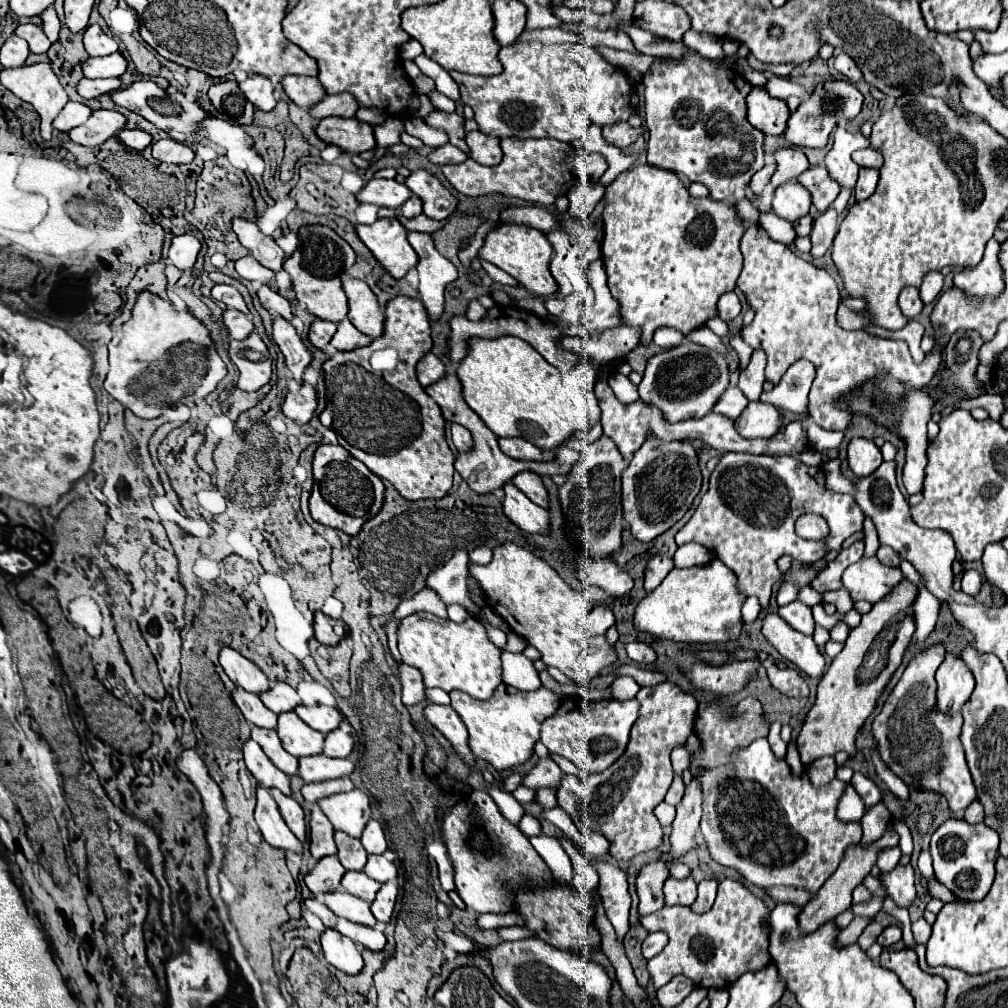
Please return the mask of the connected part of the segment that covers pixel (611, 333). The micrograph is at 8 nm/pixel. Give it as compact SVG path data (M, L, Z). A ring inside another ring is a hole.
M619 327L604 330L592 338L566 336L558 345L568 351L606 362L626 356L639 343L639 329Z

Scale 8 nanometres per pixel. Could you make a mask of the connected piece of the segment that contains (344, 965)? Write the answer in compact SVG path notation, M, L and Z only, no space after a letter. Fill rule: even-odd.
M325 929L321 935L321 947L327 963L337 967L343 973L357 975L363 969L363 959L361 953L357 951L355 943L347 937L343 937L335 929Z

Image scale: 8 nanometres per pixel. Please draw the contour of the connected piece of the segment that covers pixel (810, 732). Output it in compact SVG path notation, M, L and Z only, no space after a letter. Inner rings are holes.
M905 581L901 583L901 591L893 595L893 599L881 599L881 603L875 603L869 613L863 615L861 623L851 629L843 651L833 659L829 669L819 681L815 703L811 705L809 713L803 719L801 731L797 735L797 751L801 755L801 763L809 765L815 759L835 755L839 751L845 751L849 755L855 753L855 737L859 729L863 727L865 719L873 713L883 689L891 681L895 669L901 665L903 653L913 639L915 623L911 619L911 601L915 599L915 587ZM879 639L877 653L883 653L883 669L871 679L861 679L861 669L865 665L865 657L871 651L873 643Z

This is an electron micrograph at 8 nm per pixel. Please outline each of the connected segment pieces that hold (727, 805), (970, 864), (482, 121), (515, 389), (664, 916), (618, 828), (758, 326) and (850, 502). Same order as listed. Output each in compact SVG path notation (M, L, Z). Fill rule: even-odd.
M765 737L755 739L747 747L733 749L729 763L701 769L693 773L693 779L703 791L703 817L699 829L711 857L723 867L737 869L747 881L763 889L783 885L807 889L811 895L815 895L839 867L847 847L861 841L861 823L847 823L835 817L837 799L841 797L845 783L835 779L833 783L817 789L809 783L807 775L795 779L789 771L789 765L773 755Z
M947 819L931 837L931 858L936 879L967 901L981 901L989 893L997 857L999 835L985 823L969 825L963 819Z
M519 43L513 47L501 47L501 65L503 73L497 77L475 77L467 73L449 71L453 81L459 85L461 103L471 107L475 113L475 121L479 131L497 139L517 137L517 139L541 139L551 137L557 141L579 141L585 135L589 117L583 121L575 121L563 115L561 105L553 103L553 95L549 83L541 79L537 73L537 55L541 51L541 43Z
M513 337L469 339L469 341L467 341L467 355L465 355L465 359L459 363L459 367L457 367L455 373L457 373L459 381L461 381L461 393L463 393L465 403L467 403L467 405L481 417L481 421L483 421L483 423L485 423L497 437L521 437L521 439L525 439L525 441L537 445L539 449L553 449L553 447L565 443L565 439L567 439L569 435L572 435L577 429L585 427L589 430L601 418L601 410L594 394L595 385L593 385L593 389L587 389L587 387L577 385L577 381L565 381L564 379L561 379L559 371L557 371L553 365L549 365L549 363L547 363L547 361L545 361L545 359L543 359L543 357L529 345L529 343L525 343L523 339L513 339Z
M725 879L719 883L717 899L707 913L699 915L699 913L693 913L691 907L681 907L681 905L663 907L661 911L655 911L655 913L643 917L643 927L649 933L663 931L669 935L667 947L657 957L649 959L649 963L647 963L647 971L651 975L655 989L669 983L669 979L675 975L689 977L697 987L705 987L705 989L711 989L711 987L723 989L725 987L727 989L743 973L761 971L771 961L771 955L769 955L769 935L771 935L771 931L769 931L769 907L765 905L763 899L753 895L743 883L733 881L733 879Z
M669 681L643 687L635 699L639 701L639 717L633 723L625 753L601 773L563 775L563 783L557 789L559 807L563 807L581 829L595 825L595 829L613 843L611 855L623 861L655 849L661 843L663 831L653 811L665 799L673 781L669 753L683 745L693 733L697 713L695 697Z
M748 228L741 239L743 271L737 279L737 287L745 293L749 307L755 311L751 325L741 329L743 341L753 349L761 349L767 355L765 379L777 385L783 373L799 359L807 359L815 365L817 377L809 391L809 415L817 425L831 431L845 431L851 427L855 413L845 407L845 399L867 383L885 385L891 379L909 387L925 387L941 361L941 351L935 347L927 353L923 363L913 363L907 343L897 339L883 339L859 331L845 331L837 325L839 289L833 277L801 257L797 257L787 245L775 243L760 230Z
M727 451L719 457L719 463L709 477L709 491L701 497L701 503L695 509L693 517L675 535L675 541L677 541L677 545L685 545L685 543L693 541L693 543L707 547L709 551L715 551L715 555L735 573L739 591L743 595L759 597L759 603L765 609L771 599L771 587L779 579L775 561L781 555L791 555L793 559L801 561L801 563L815 563L817 559L821 559L825 555L825 551L833 551L833 549L839 551L847 537L863 531L865 515L857 507L855 499L851 495L825 491L823 483L825 481L823 481L821 467L807 467L805 463L801 463L799 459L795 459L791 455L777 457L777 455L753 455L753 453L729 453ZM801 513L819 513L827 519L829 539L825 539L825 543L813 543L813 541L797 537L793 525L795 525L797 515L801 515Z

